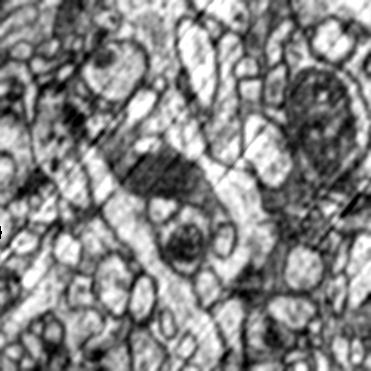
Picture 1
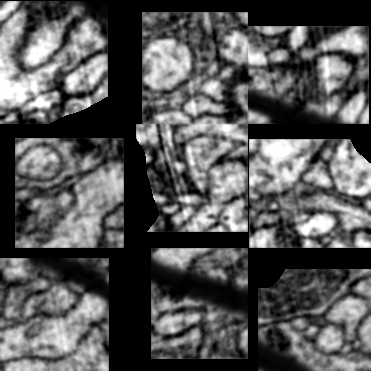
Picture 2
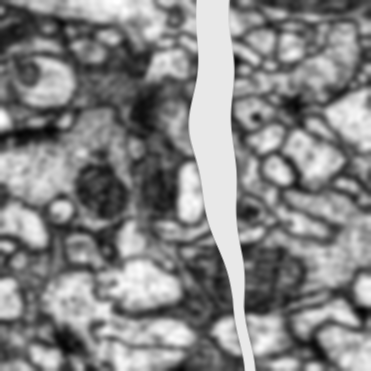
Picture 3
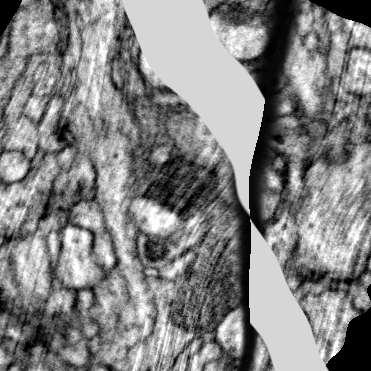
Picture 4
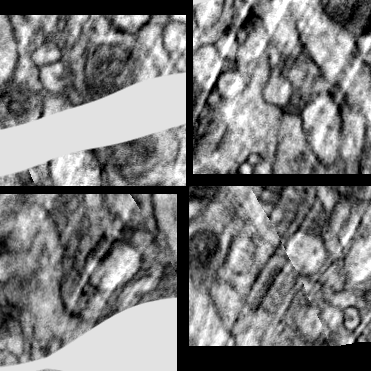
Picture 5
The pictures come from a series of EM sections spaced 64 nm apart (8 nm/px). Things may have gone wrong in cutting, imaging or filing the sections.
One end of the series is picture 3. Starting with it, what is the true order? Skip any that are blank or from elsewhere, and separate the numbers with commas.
3, 4, 2, 5, 1

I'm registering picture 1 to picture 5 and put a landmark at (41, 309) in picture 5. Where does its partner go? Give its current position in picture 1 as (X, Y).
(41, 104)

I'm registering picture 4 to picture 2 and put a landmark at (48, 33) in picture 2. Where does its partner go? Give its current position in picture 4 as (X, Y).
(346, 178)

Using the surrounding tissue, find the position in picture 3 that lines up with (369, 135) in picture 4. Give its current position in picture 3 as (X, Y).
(31, 291)

